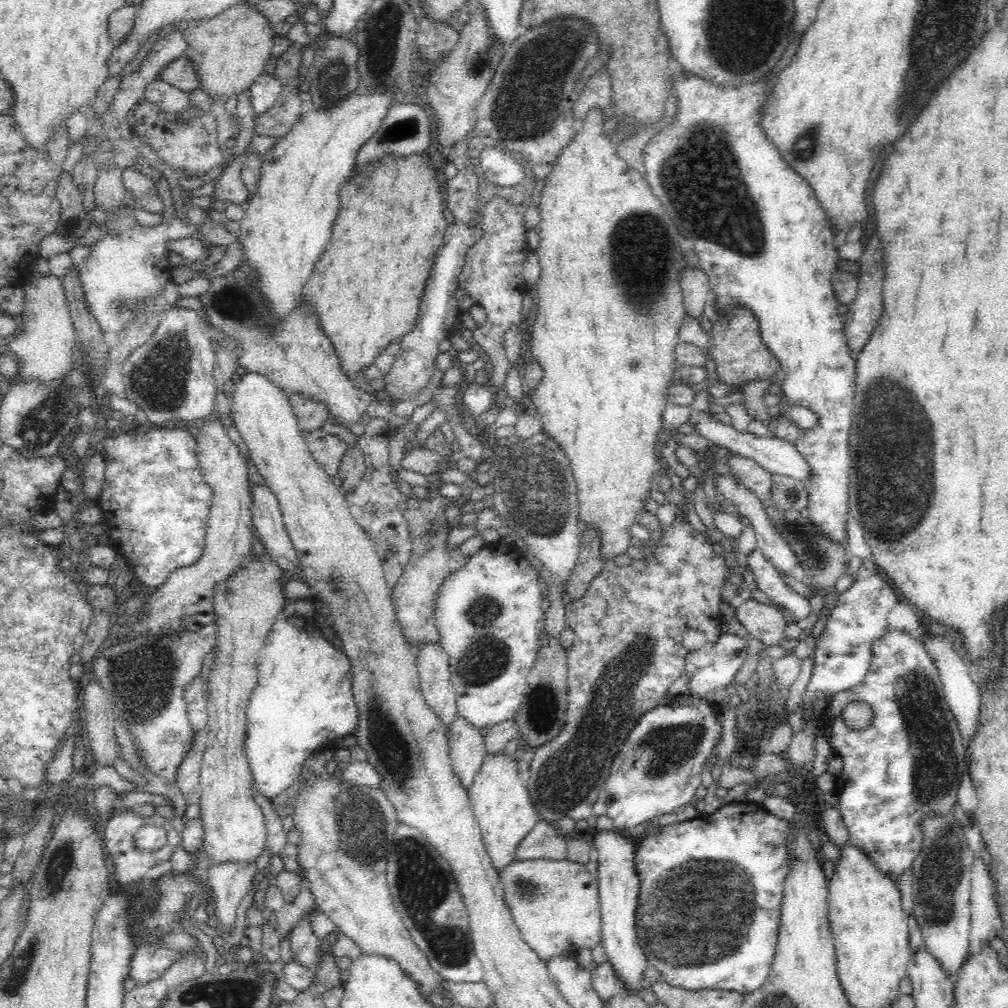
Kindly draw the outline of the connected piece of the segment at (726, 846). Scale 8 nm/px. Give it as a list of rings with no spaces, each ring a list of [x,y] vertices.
[[[740,801],[722,806],[712,815],[696,816],[694,819],[676,822],[663,826],[660,831],[647,834],[642,837],[635,848],[634,867],[640,877],[638,886],[638,904],[636,908],[635,924],[638,941],[647,957],[648,964],[660,972],[658,979],[669,986],[684,988],[685,990],[732,990],[740,992],[743,996],[758,990],[772,970],[774,958],[776,958],[776,946],[778,946],[778,934],[780,934],[782,901],[786,875],[790,872],[791,852],[787,847],[793,836],[794,823],[778,818],[766,810],[763,803],[752,801]]]

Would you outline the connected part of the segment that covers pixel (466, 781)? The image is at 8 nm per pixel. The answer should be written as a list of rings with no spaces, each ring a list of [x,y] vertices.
[[[462,716],[457,717],[447,730],[450,762],[452,772],[468,792],[485,759],[485,737]]]

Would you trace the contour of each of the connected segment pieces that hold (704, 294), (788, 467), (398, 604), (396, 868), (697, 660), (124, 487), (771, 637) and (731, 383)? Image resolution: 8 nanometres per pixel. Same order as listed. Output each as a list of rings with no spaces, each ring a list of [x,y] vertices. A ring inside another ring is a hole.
[[[684,270],[682,272],[682,298],[686,316],[697,322],[704,317],[704,306],[711,298],[709,276],[702,270]]]
[[[691,411],[689,422],[695,426],[695,430],[699,432],[708,442],[716,448],[726,448],[732,453],[736,453],[744,458],[756,462],[763,470],[770,475],[780,474],[796,478],[796,480],[806,483],[810,479],[810,468],[802,454],[796,448],[776,436],[759,435],[750,431],[738,431],[732,425],[724,424],[710,417],[709,412]]]
[[[434,482],[429,487],[430,496],[428,500],[412,497],[408,499],[406,508],[403,510],[409,533],[411,536],[412,550],[408,564],[404,567],[401,578],[393,585],[391,590],[391,601],[404,631],[406,640],[414,650],[419,650],[426,643],[438,643],[439,634],[434,620],[434,600],[440,591],[446,578],[467,561],[461,547],[448,547],[446,538],[448,530],[452,528],[446,521],[445,507],[448,498],[438,495],[440,482]]]
[[[400,823],[393,835],[387,854],[387,885],[414,943],[426,953],[432,969],[443,980],[482,981],[483,967],[473,950],[468,911],[450,863],[417,828]]]
[[[722,632],[714,642],[707,641],[698,650],[690,650],[684,662],[684,674],[689,677],[686,693],[694,699],[712,703],[720,692],[725,692],[726,687],[733,683],[734,677],[746,660],[746,655],[744,638],[728,632]]]
[[[153,427],[150,428],[148,432],[137,433],[126,430],[119,435],[106,437],[103,446],[104,449],[102,454],[106,457],[106,478],[102,494],[100,494],[100,497],[98,498],[98,504],[104,514],[104,519],[106,519],[105,529],[109,534],[109,541],[111,542],[111,546],[123,555],[131,572],[134,573],[135,580],[137,580],[139,584],[149,586],[150,588],[159,587],[168,579],[170,572],[176,571],[177,568],[194,564],[194,562],[202,556],[204,547],[206,546],[206,530],[208,530],[213,491],[206,481],[204,481],[201,474],[201,468],[197,460],[197,440],[192,437],[190,431],[188,432],[181,427],[172,427],[171,429]]]
[[[751,598],[736,608],[735,617],[752,638],[760,640],[766,646],[778,645],[786,638],[787,624],[779,607],[763,604]]]
[[[734,307],[725,317],[720,317],[713,324],[708,355],[714,362],[716,381],[727,386],[728,394],[741,391],[750,381],[770,378],[779,367],[776,357],[762,343],[756,315],[744,307]]]

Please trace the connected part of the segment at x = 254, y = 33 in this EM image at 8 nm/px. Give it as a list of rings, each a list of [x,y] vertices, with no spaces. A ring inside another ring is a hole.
[[[239,3],[214,18],[193,20],[183,27],[183,36],[187,43],[186,58],[192,62],[198,73],[200,88],[210,101],[218,98],[225,101],[236,97],[249,89],[256,79],[264,73],[267,62],[273,58],[273,41],[276,36],[264,15],[247,9]]]

